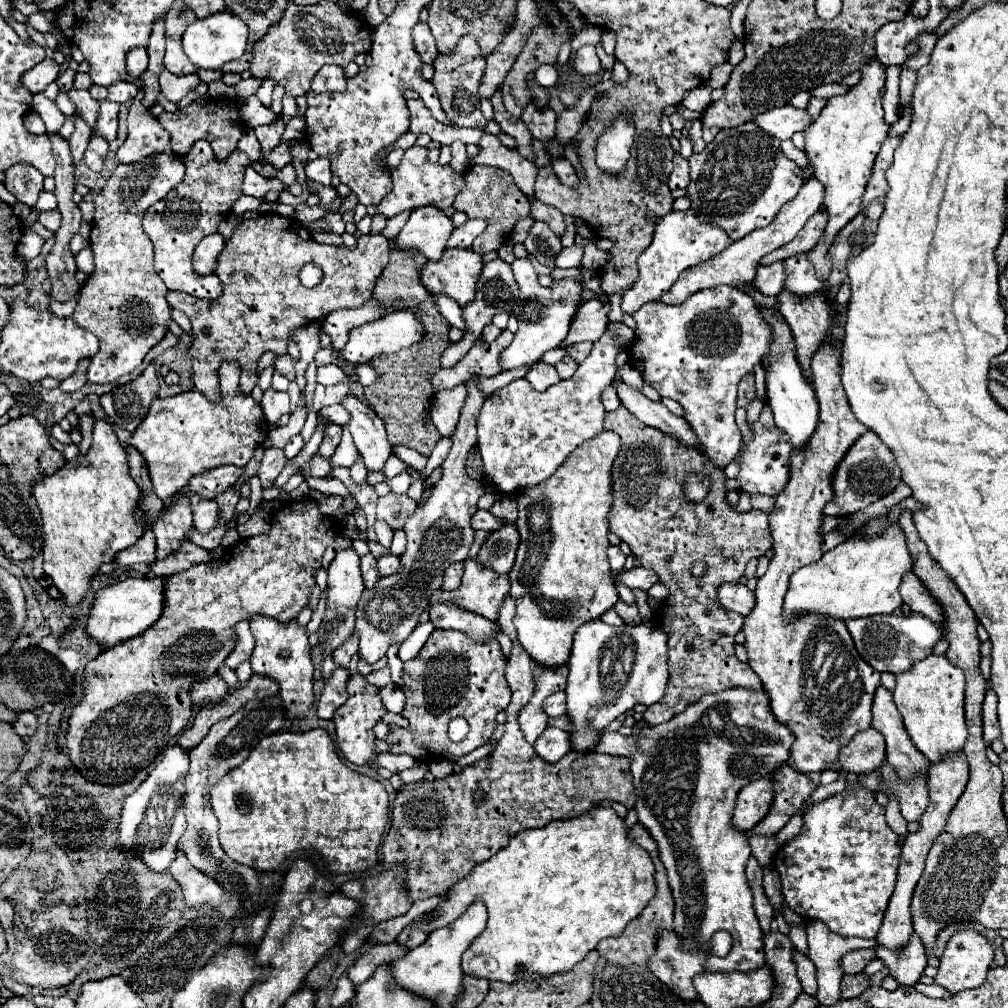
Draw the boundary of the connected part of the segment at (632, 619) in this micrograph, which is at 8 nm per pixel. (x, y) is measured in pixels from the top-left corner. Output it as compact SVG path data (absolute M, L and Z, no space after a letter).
M619 600L619 602L615 604L615 612L623 618L623 622L625 622L625 624L637 626L637 624L641 624L641 622L643 622L643 618L641 618L641 614L639 614L639 608L637 608L637 604L625 604L623 600Z

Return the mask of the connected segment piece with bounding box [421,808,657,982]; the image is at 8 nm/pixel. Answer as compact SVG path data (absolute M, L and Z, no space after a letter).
M595 808L587 814L581 814L577 818L571 818L571 820L557 820L557 822L551 822L549 826L545 828L535 828L535 830L525 830L517 836L511 838L509 846L503 848L501 852L497 852L493 858L489 858L487 862L483 864L477 864L477 868L473 868L473 872L469 876L465 876L461 882L457 882L445 896L447 896L447 902L443 902L435 912L437 916L429 922L429 924L421 924L421 928L425 932L433 932L435 928L441 928L441 926L447 926L449 922L453 922L453 918L457 918L459 914L465 912L465 908L475 902L475 900L483 900L487 904L487 910L489 910L489 920L487 920L487 928L481 932L481 936L477 936L473 940L473 944L465 950L463 954L463 972L465 974L471 974L475 978L485 978L485 980L499 980L499 982L513 982L517 980L517 968L519 966L525 966L529 972L537 972L537 974L543 974L543 976L551 976L555 972L567 972L571 970L577 962L581 962L591 950L597 948L597 944L603 940L603 938L609 938L609 936L619 936L625 926L637 918L641 914L641 910L647 906L647 902L655 896L655 866L653 866L653 860L649 856L649 852L641 846L637 846L637 842L633 842L629 838L629 826L625 824L623 818L617 816L617 812L613 808Z

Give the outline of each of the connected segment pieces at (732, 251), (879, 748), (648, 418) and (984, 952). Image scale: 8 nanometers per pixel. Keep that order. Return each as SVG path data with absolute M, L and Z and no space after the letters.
M811 178L809 182L805 182L801 186L799 194L781 208L781 212L773 218L773 224L769 224L765 228L757 228L757 230L749 232L749 236L745 236L741 240L735 240L727 250L717 254L715 258L711 258L707 262L701 262L701 264L697 264L693 268L687 268L679 276L679 280L659 300L663 304L681 304L691 294L695 294L695 292L699 292L703 288L713 288L713 286L719 286L719 284L733 284L733 282L741 282L741 284L753 282L753 276L755 276L755 272L759 268L759 260L765 254L769 254L769 252L781 248L783 244L791 242L797 236L797 232L805 226L807 218L813 216L819 210L821 202L823 202L823 184L819 184L819 180L815 180L815 178Z
M873 727L857 733L849 742L849 748L841 748L839 762L847 772L861 774L875 770L885 761L886 745L881 733Z
M617 376L613 378L611 384L617 390L617 396L621 400L621 404L635 416L639 418L643 424L659 428L661 432L677 438L679 442L697 448L697 438L691 432L689 424L685 420L681 420L681 416L671 414L661 402L653 402L647 396L643 396L643 392L627 386L625 382L621 382Z
M973 928L959 930L951 936L951 940L947 942L947 946L939 958L941 966L939 966L939 974L935 976L935 984L947 988L949 992L961 992L961 990L977 988L985 982L985 976L987 976L987 970L989 970L993 958L995 958L995 948L985 936L981 936Z

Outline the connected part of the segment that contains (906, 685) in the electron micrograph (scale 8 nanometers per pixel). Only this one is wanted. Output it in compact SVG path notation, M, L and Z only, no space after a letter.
M931 654L913 664L911 670L897 674L897 686L893 690L895 706L903 716L913 744L929 762L939 762L947 752L957 752L965 744L967 724L963 716L963 688L965 676L961 668L947 660L947 656Z

